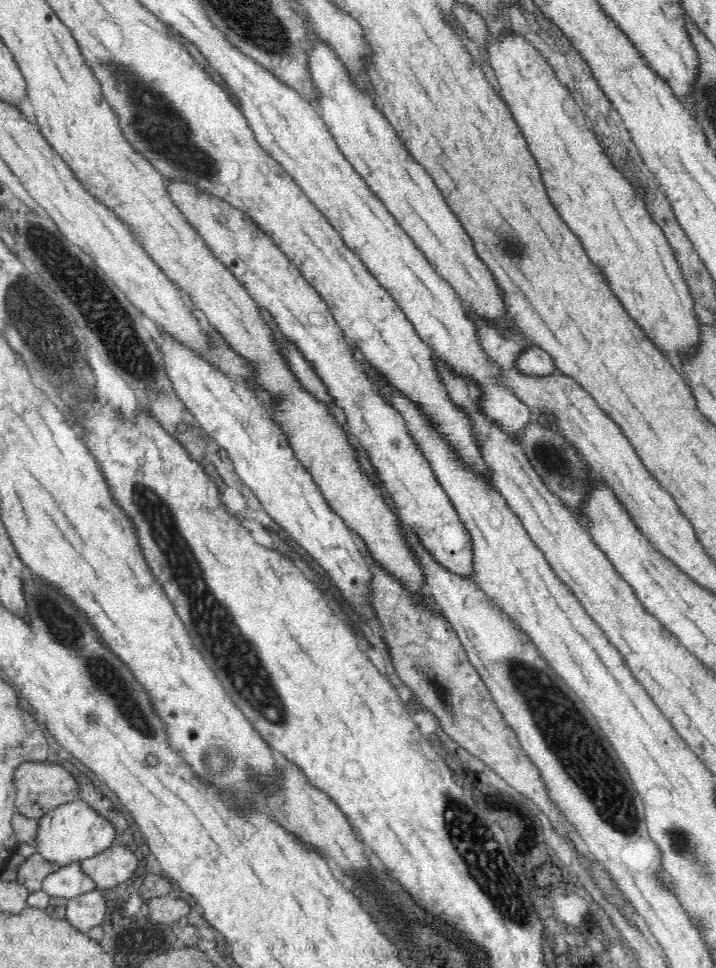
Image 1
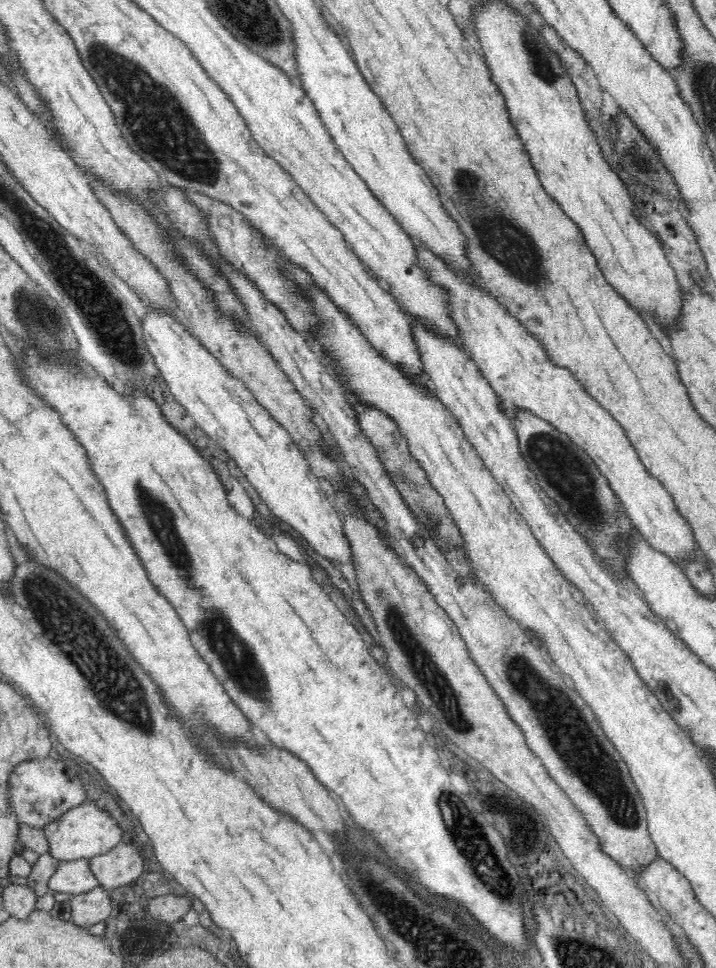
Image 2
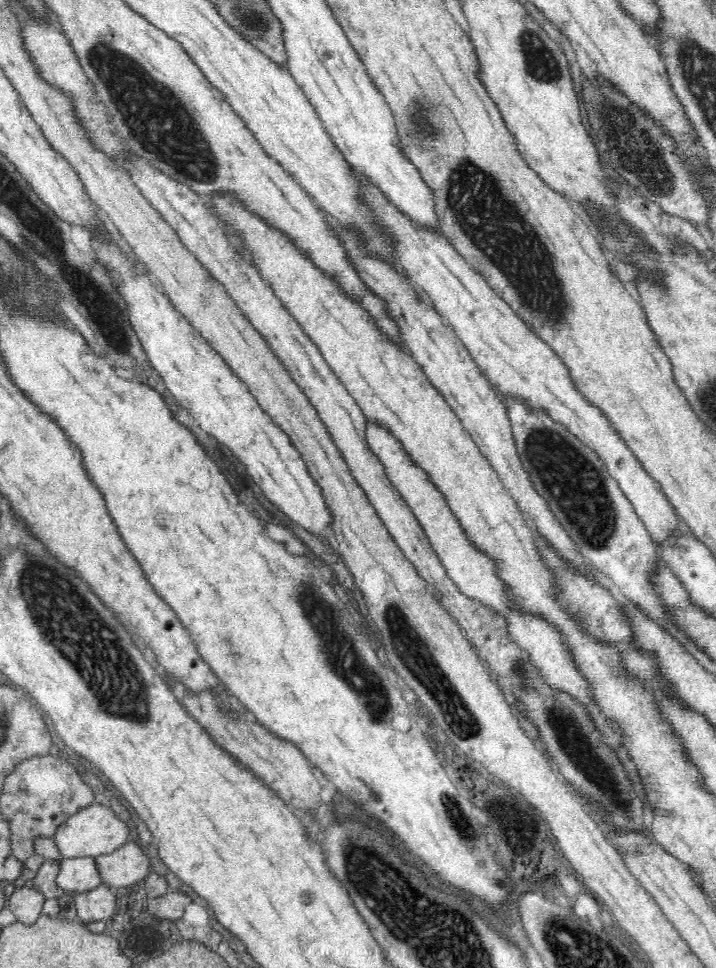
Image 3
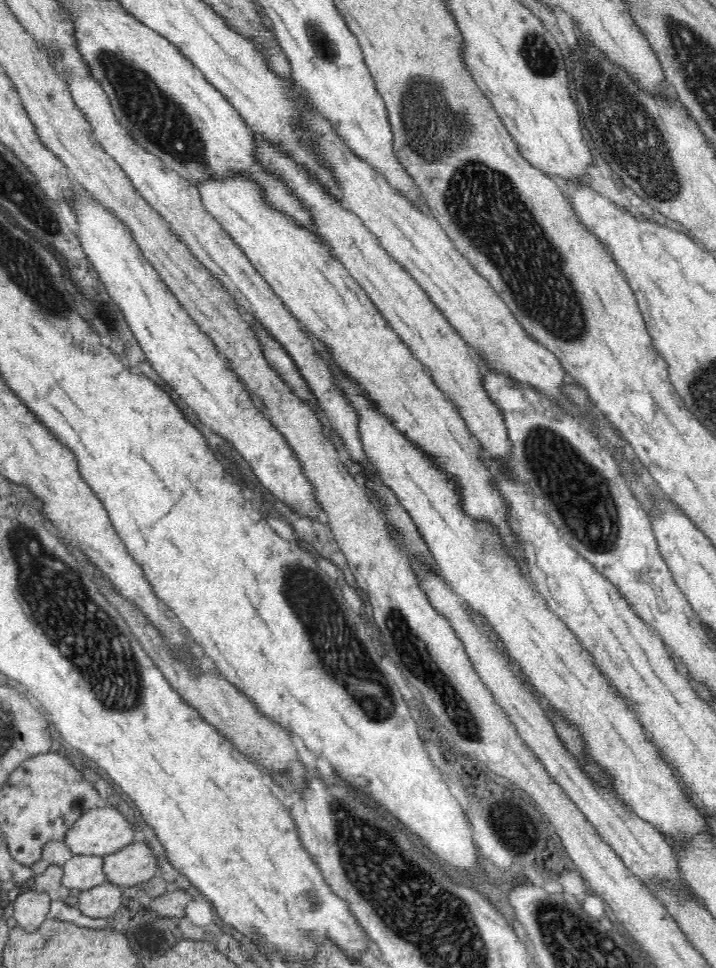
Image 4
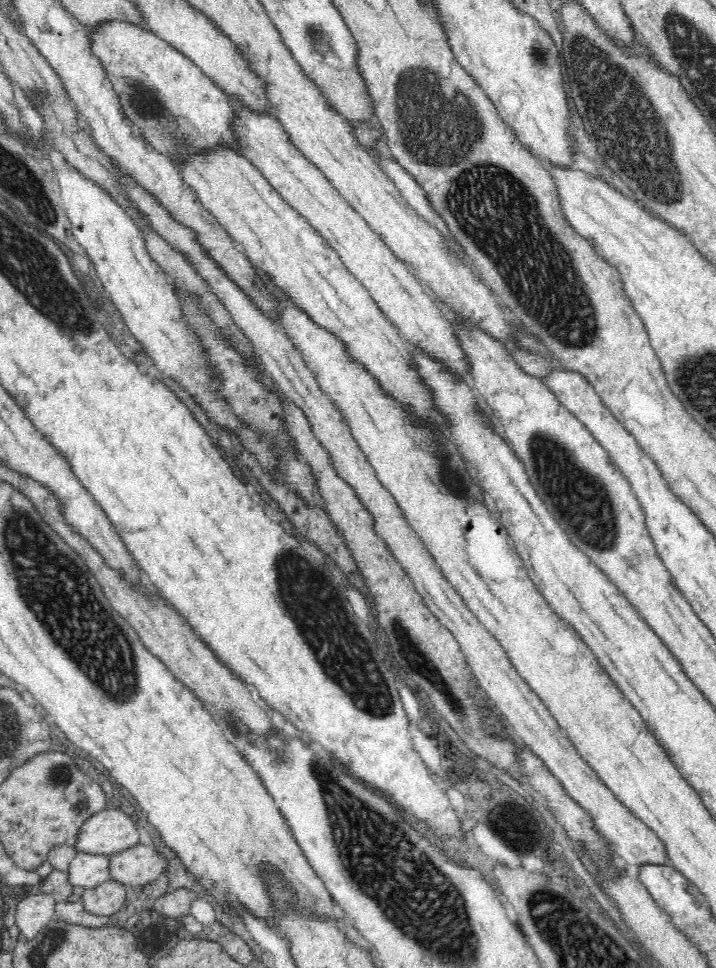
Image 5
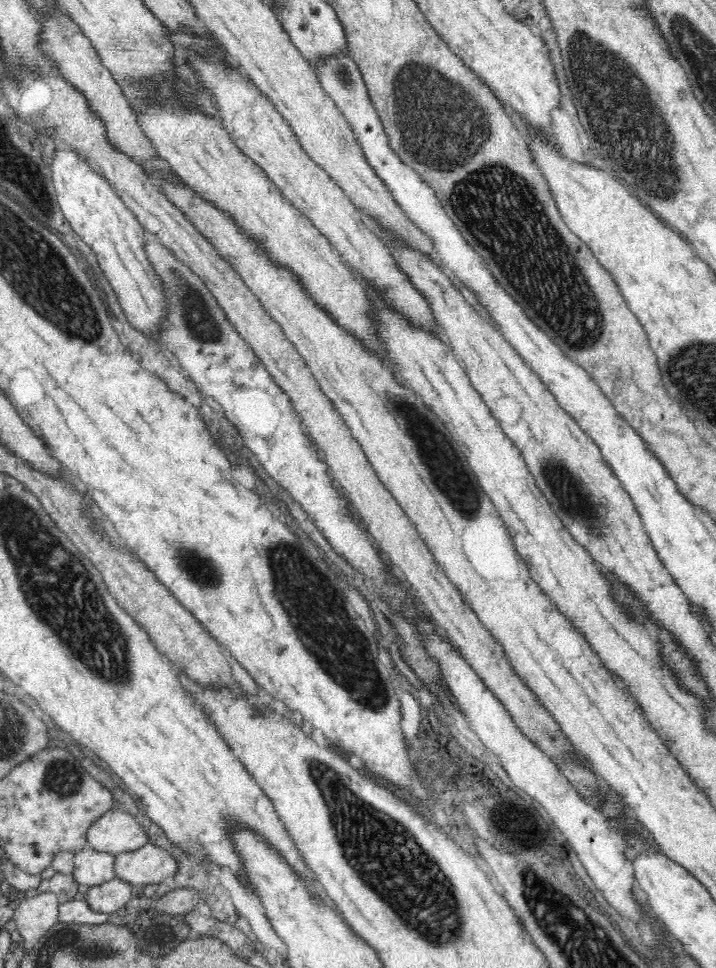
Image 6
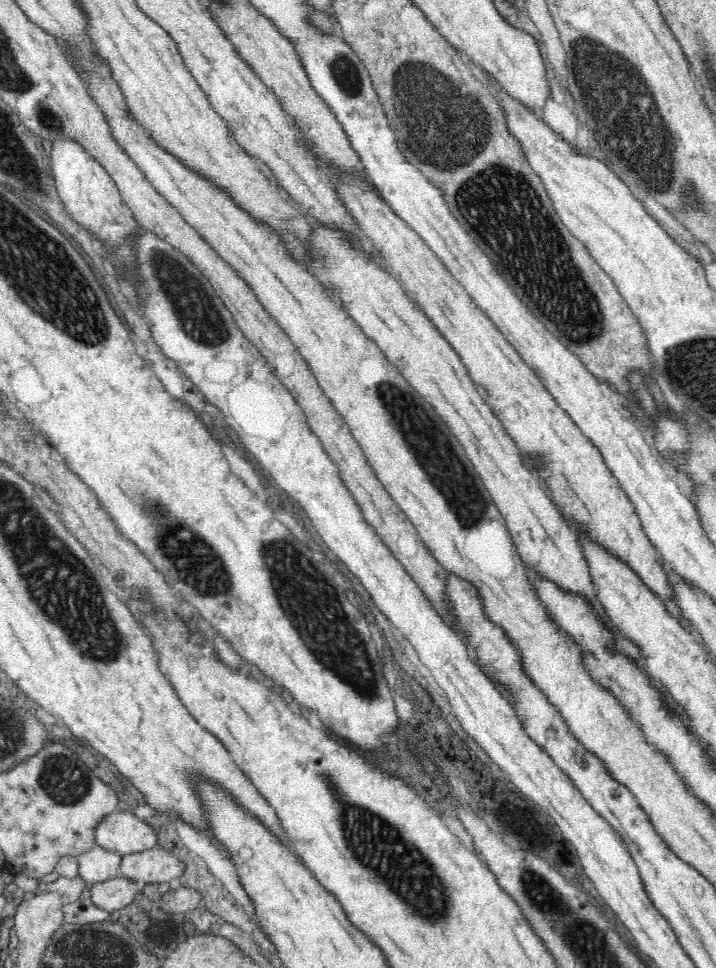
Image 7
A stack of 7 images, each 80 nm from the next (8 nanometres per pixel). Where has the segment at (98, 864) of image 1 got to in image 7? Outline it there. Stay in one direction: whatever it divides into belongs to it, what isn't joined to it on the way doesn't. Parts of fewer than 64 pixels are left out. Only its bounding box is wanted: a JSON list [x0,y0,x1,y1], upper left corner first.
[120,846,186,884]

